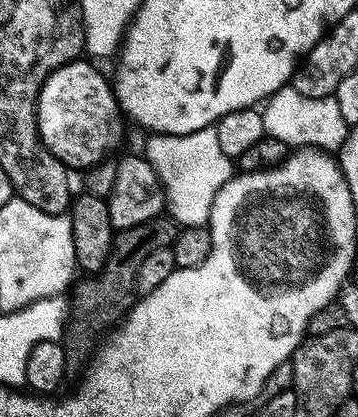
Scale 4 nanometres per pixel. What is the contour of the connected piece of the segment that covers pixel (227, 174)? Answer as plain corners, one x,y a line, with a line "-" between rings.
215,125
189,134
152,134
149,139
142,154
154,168
160,186
164,189
167,217
180,228
207,227
214,196
222,184
232,179
234,173
233,159
222,152

